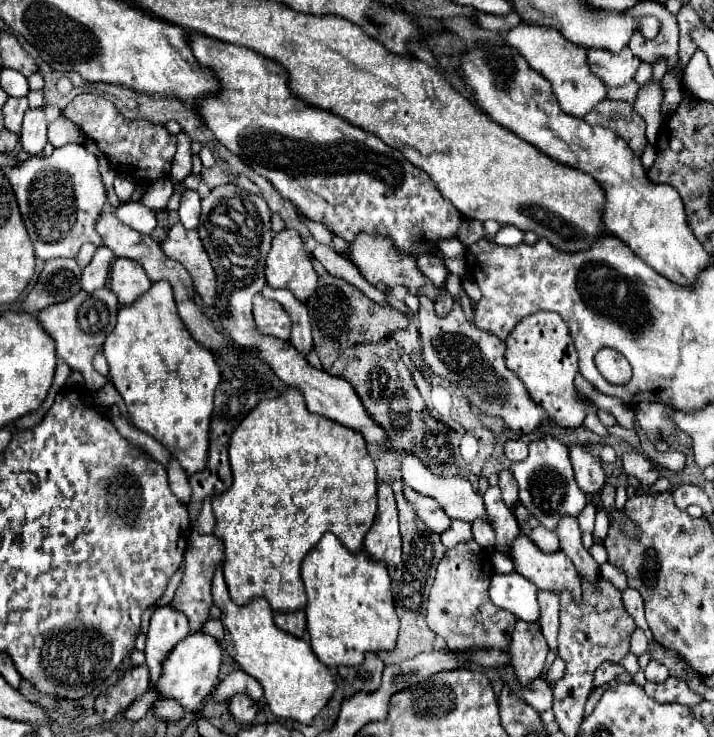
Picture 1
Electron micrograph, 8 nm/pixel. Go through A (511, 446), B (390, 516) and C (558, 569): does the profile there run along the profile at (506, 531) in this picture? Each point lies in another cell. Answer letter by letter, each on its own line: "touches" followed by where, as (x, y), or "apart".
A: apart
B: apart
C: touches (510, 544)

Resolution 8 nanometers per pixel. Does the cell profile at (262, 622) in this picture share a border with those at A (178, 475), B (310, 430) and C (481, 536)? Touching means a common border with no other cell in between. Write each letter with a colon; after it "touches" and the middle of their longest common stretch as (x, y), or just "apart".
A: apart
B: touches (237, 603)
C: apart

